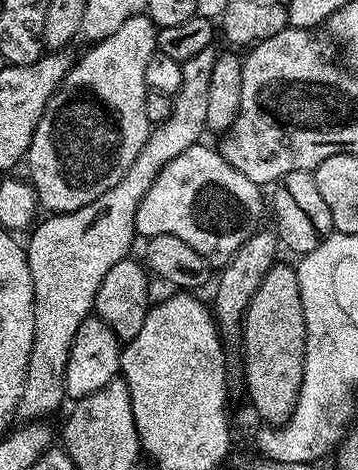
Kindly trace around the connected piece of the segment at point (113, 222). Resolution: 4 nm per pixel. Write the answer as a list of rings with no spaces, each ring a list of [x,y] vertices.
[[[203,109],[195,111],[195,119],[193,119],[193,113],[189,111],[189,125],[187,125],[187,129],[183,129],[183,127],[167,129],[167,121],[165,119],[165,127],[162,127],[163,133],[175,133],[175,135],[161,135],[156,129],[152,128],[151,133],[155,136],[155,139],[147,139],[147,141],[153,141],[151,151],[143,149],[134,157],[130,162],[130,165],[133,166],[133,171],[124,168],[121,173],[122,178],[113,183],[113,195],[110,192],[109,195],[102,193],[99,197],[97,207],[93,203],[89,203],[72,213],[56,213],[44,216],[44,221],[41,222],[42,220],[40,220],[30,230],[30,233],[32,232],[31,238],[25,241],[25,248],[29,271],[33,275],[33,299],[35,300],[35,306],[33,307],[33,327],[35,330],[33,331],[33,347],[29,355],[29,367],[25,375],[23,393],[19,397],[17,413],[20,418],[22,416],[23,419],[46,418],[43,417],[46,413],[53,412],[62,401],[65,401],[63,380],[65,379],[65,367],[69,359],[73,335],[77,335],[77,327],[81,327],[81,323],[85,318],[92,316],[95,308],[97,287],[101,287],[101,279],[105,279],[109,267],[113,267],[113,263],[124,260],[130,254],[127,252],[130,251],[131,246],[136,244],[137,235],[129,235],[129,231],[135,231],[135,215],[137,207],[145,195],[145,191],[149,191],[153,179],[157,177],[159,172],[170,161],[177,159],[177,155],[181,155],[181,151],[189,148],[189,141],[185,141],[185,131],[187,131],[187,137],[191,139],[193,133],[197,134],[197,129],[205,129],[205,126],[201,123],[201,119],[197,119],[199,117],[197,113],[201,115]]]

